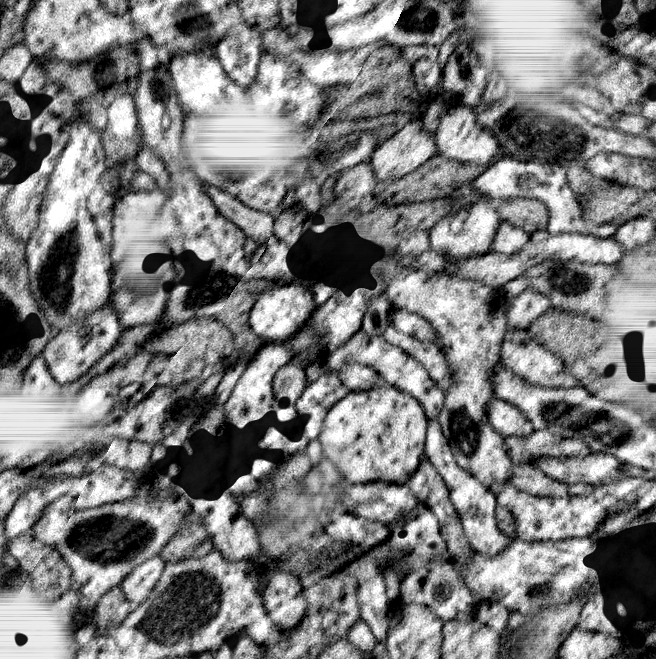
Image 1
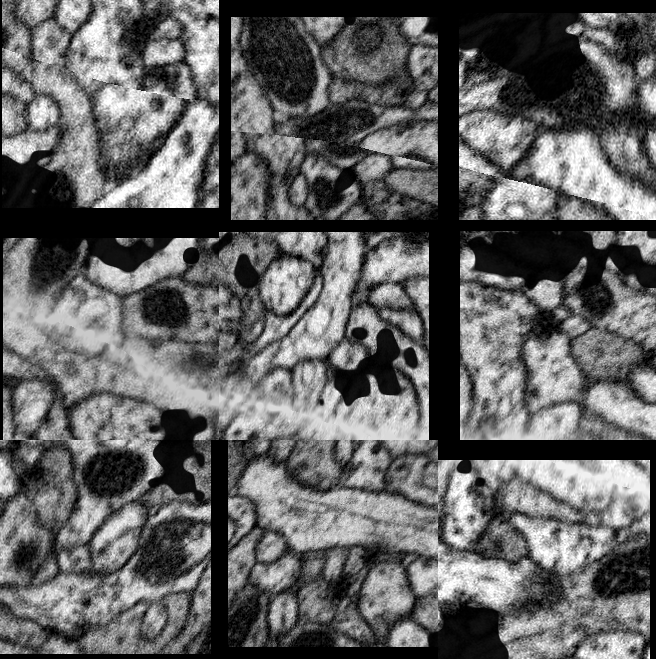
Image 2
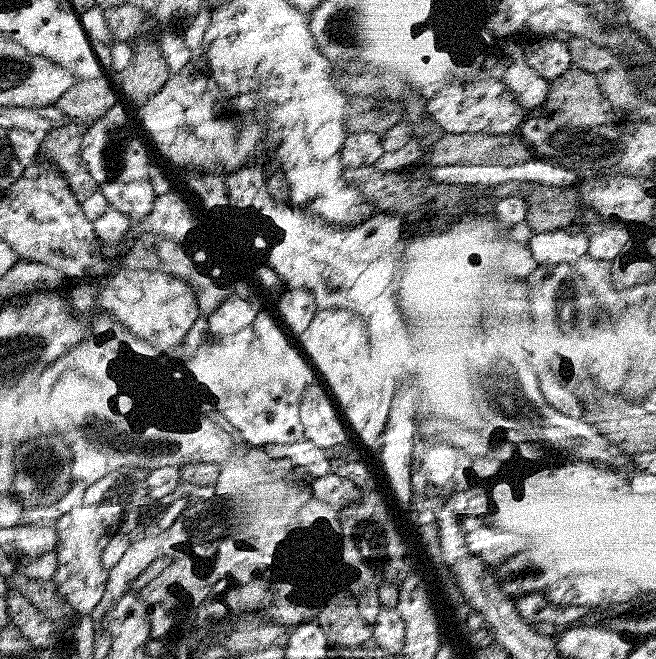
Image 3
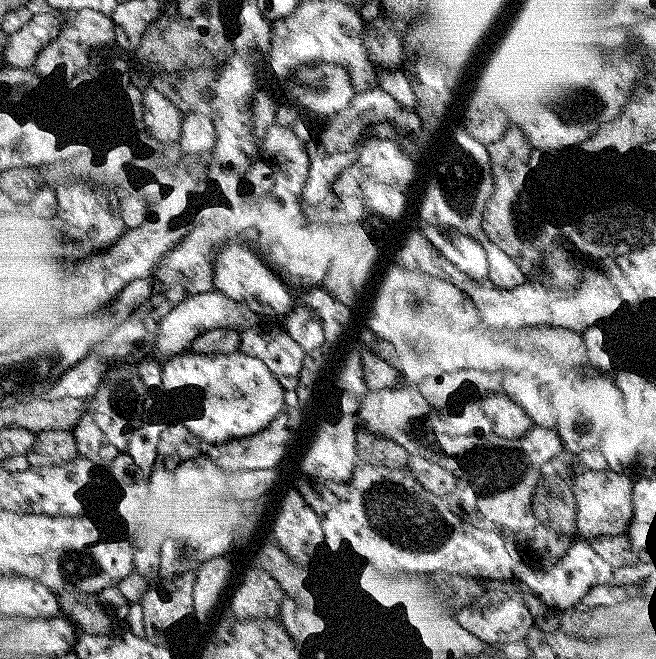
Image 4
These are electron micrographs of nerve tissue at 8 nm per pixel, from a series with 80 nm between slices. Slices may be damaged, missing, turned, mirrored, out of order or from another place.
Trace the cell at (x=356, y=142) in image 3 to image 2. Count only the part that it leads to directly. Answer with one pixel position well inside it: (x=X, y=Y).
(x=374, y=168)

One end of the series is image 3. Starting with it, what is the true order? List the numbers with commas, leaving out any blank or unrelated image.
3, 4, 1, 2

